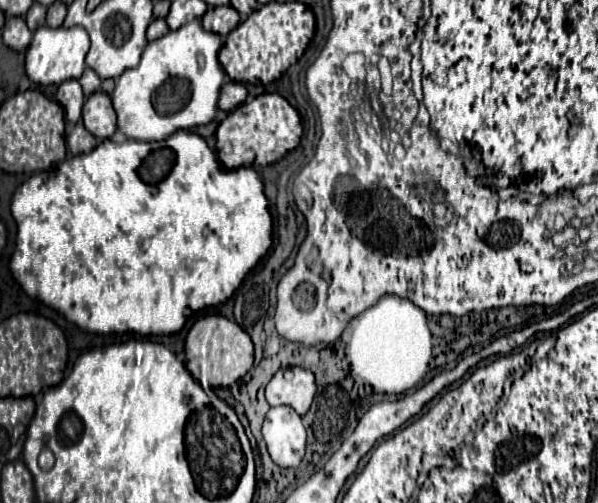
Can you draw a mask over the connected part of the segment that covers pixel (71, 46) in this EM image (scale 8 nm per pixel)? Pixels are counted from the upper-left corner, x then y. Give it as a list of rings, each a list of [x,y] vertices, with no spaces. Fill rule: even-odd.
[[[39,27],[33,33],[33,41],[27,47],[25,55],[25,71],[27,77],[39,85],[59,85],[69,79],[79,79],[85,69],[85,55],[89,51],[89,35],[83,27]]]

